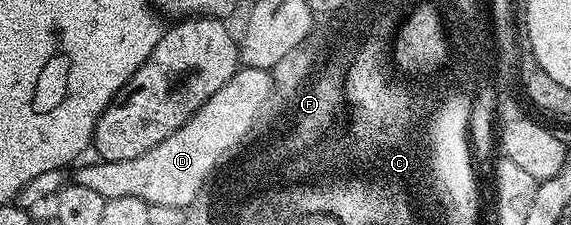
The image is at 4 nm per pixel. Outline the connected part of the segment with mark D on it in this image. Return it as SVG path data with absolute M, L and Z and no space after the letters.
M241 66L188 118L166 141L154 145L142 157L130 161L95 161L75 168L74 182L102 193L105 201L118 197L138 197L143 203L156 207L185 209L205 190L202 183L205 171L217 156L222 156L237 142L249 138L258 116L258 93L269 91L271 77L262 67Z

